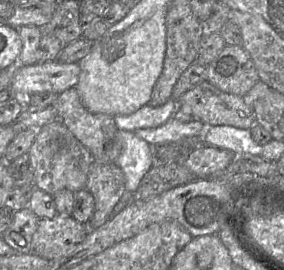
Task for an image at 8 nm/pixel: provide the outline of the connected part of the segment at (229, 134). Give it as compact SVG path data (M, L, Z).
M206 125L208 127L202 135L203 143L233 153L261 155L263 146L253 140L250 129L240 129L229 125Z

